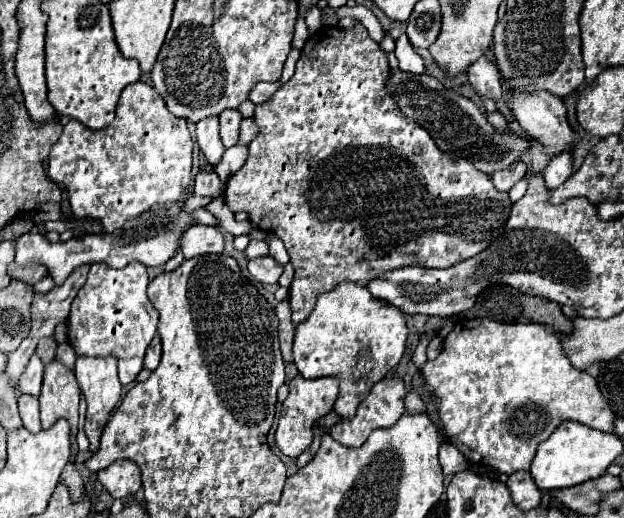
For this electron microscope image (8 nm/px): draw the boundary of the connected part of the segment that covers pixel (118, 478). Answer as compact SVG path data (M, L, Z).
M115 461L99 471L99 481L113 499L135 495L141 487L141 471L131 461Z

